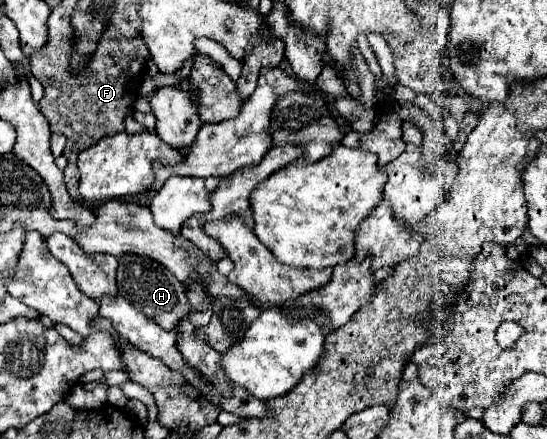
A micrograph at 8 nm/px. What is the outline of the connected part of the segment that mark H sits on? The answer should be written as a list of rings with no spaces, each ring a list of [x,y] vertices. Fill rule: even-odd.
[[[123,254],[119,256],[119,268],[117,268],[117,290],[119,296],[129,300],[135,308],[139,308],[147,318],[157,322],[165,330],[177,328],[179,320],[183,320],[189,314],[189,304],[185,296],[185,286],[159,262],[139,256],[139,254]]]

